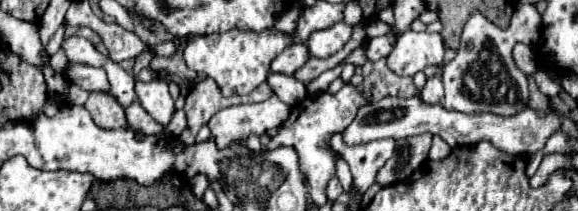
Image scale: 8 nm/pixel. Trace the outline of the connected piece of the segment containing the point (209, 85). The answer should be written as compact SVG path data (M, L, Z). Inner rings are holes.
M203 79L201 83L193 85L187 101L185 101L185 115L187 115L187 127L179 137L171 137L171 145L181 145L181 147L191 147L195 143L195 135L199 133L201 125L209 123L209 119L231 105L239 103L257 103L265 101L273 95L273 89L269 83L261 83L257 89L253 89L249 95L231 95L223 97L221 87L213 79Z

